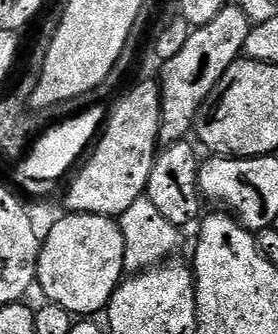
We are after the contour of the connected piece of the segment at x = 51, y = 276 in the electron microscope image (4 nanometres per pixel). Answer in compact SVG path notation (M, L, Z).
M81 213L63 214L63 219L58 219L50 227L50 232L45 232L44 238L40 243L38 253L38 278L37 286L42 286L42 291L47 295L49 302L56 307L62 307L65 311L69 311L74 317L94 317L94 314L105 312L110 298L114 296L114 290L118 288L119 283L123 282L126 266L124 265L124 237L122 236L121 226L111 216L108 215L83 215Z

